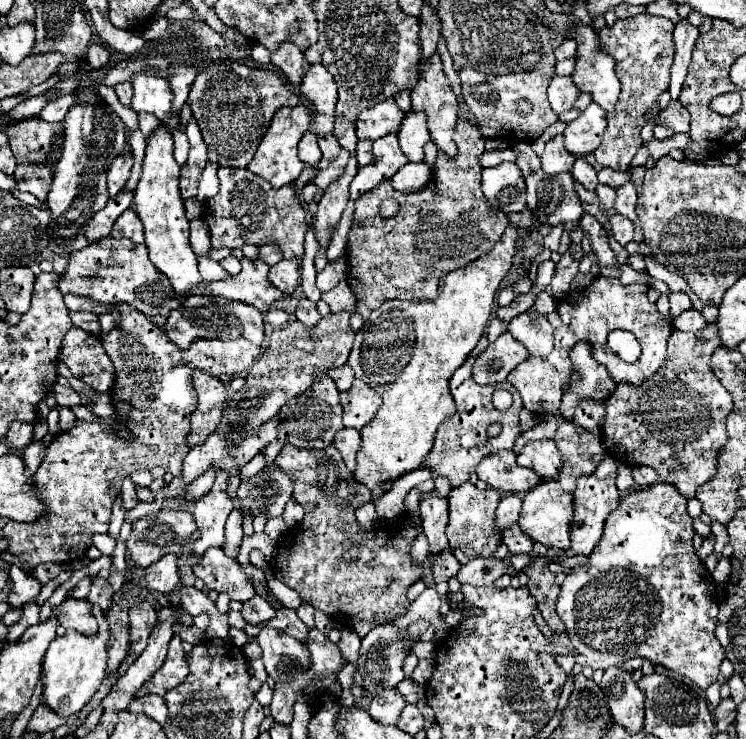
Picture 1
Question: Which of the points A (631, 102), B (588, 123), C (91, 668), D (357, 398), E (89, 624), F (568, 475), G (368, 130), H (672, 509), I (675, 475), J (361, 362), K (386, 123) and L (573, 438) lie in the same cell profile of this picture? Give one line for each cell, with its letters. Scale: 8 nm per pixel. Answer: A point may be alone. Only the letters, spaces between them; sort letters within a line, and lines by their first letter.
A
B
C
D
E
F L
G K
H
I
J

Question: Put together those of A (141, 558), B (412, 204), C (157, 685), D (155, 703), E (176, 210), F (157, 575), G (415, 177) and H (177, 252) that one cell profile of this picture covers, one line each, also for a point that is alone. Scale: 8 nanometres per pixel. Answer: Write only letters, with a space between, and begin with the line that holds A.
A
B
C
D
E H
F
G

